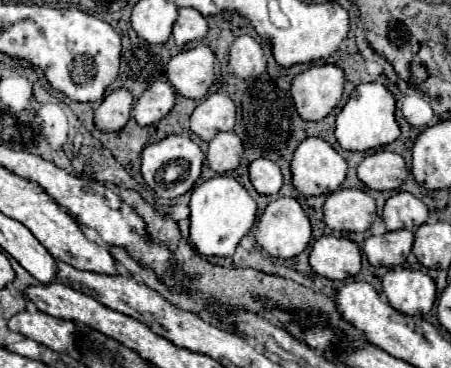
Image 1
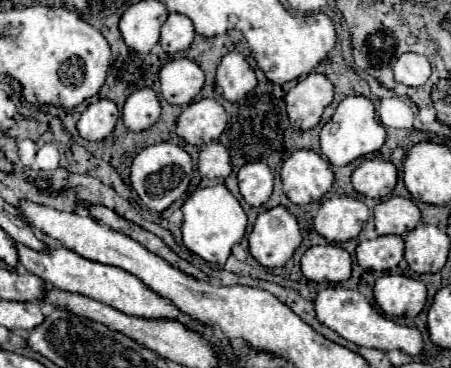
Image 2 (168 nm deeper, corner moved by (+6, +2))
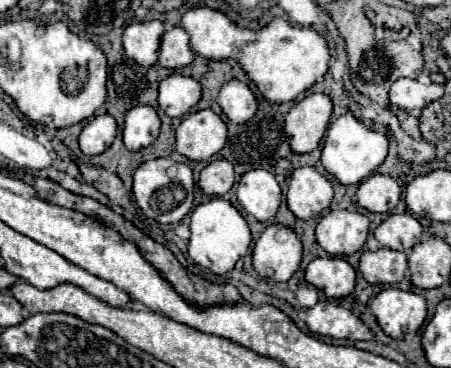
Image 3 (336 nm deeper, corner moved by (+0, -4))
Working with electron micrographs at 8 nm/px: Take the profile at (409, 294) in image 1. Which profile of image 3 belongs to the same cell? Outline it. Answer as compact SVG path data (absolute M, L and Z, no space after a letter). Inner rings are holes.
M387 287L373 299L371 313L385 335L403 339L407 333L415 333L425 323L427 303L417 293Z

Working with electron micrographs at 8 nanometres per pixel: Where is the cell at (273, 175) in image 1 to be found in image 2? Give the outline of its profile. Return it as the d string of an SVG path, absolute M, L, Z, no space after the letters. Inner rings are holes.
M247 163L237 173L239 191L253 207L263 205L273 191L273 171L265 163Z

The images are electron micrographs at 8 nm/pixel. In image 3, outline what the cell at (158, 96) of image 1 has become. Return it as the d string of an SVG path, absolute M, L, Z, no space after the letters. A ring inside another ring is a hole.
M137 105L125 115L123 143L127 151L139 151L151 145L159 135L159 115L149 105Z

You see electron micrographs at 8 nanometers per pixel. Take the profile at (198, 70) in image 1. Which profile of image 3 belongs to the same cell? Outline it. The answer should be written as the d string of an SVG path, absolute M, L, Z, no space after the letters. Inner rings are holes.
M169 75L159 85L159 107L169 117L187 115L201 99L201 87L193 77Z

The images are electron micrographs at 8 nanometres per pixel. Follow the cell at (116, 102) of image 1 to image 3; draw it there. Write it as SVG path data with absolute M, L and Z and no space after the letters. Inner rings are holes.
M97 115L93 117L79 133L79 147L81 153L87 157L99 155L111 147L117 133L117 123L111 115Z

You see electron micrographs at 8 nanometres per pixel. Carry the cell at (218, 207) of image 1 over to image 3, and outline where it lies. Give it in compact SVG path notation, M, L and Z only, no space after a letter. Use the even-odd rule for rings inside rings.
M215 197L207 203L201 203L191 213L191 239L189 239L189 257L209 271L223 275L235 267L235 263L247 255L251 245L251 231L241 217L241 213L223 197Z

